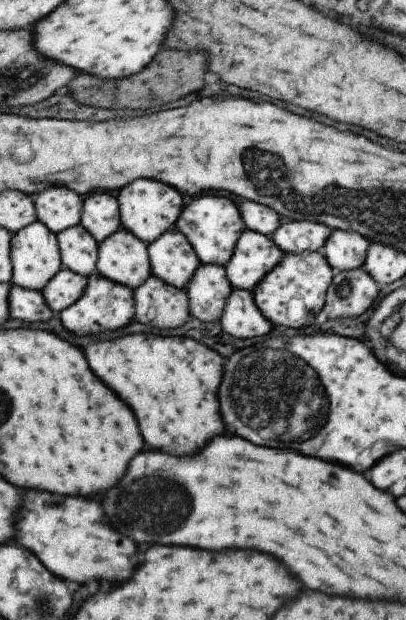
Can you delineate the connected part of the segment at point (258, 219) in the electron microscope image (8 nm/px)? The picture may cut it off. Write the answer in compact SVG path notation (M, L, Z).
M253 201L241 203L238 210L247 230L259 232L269 237L283 221L281 216L277 215L273 209L259 205L259 203L253 203Z

